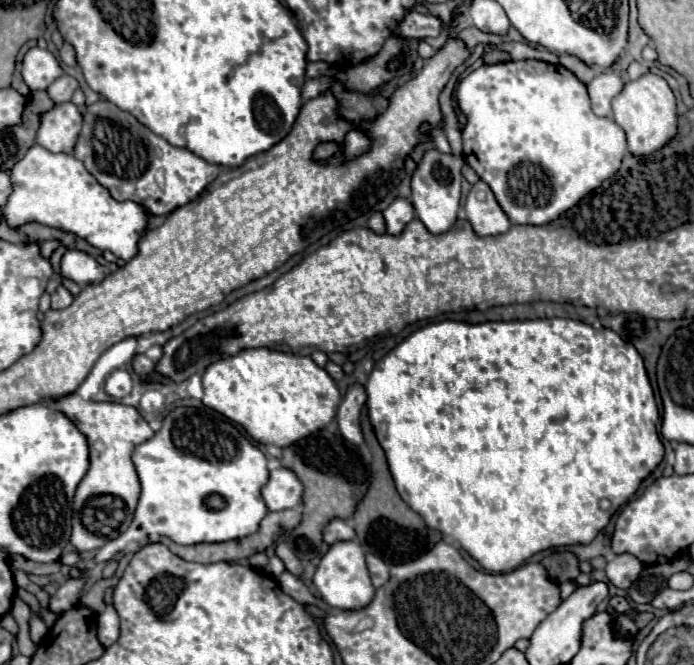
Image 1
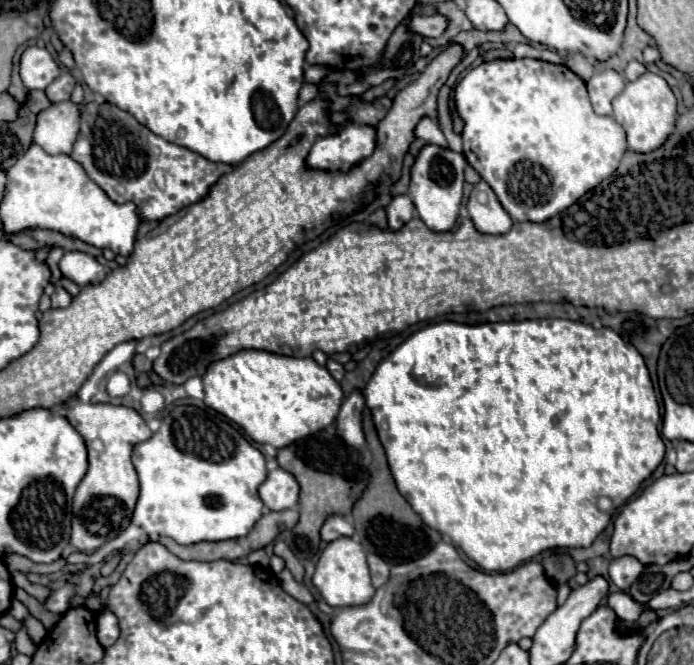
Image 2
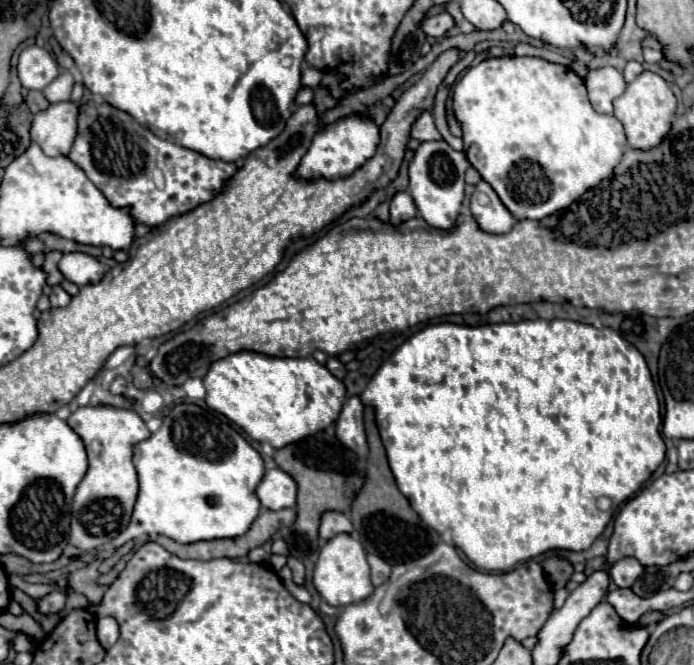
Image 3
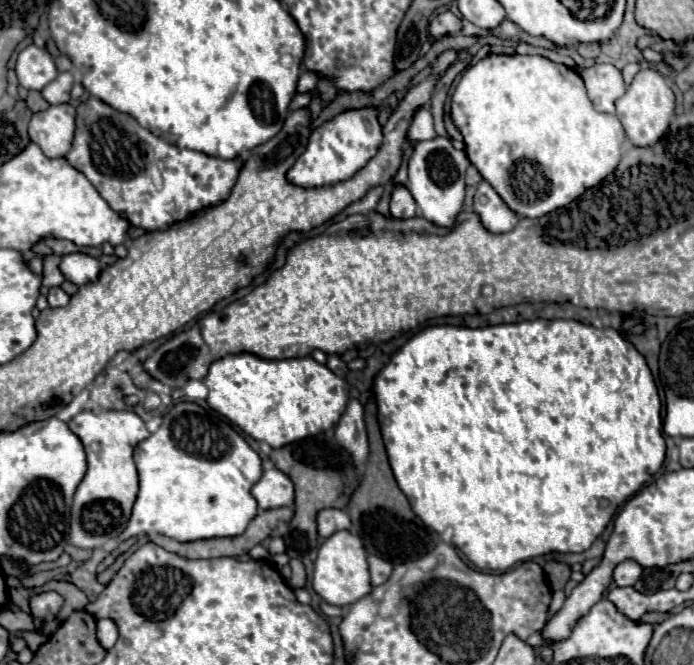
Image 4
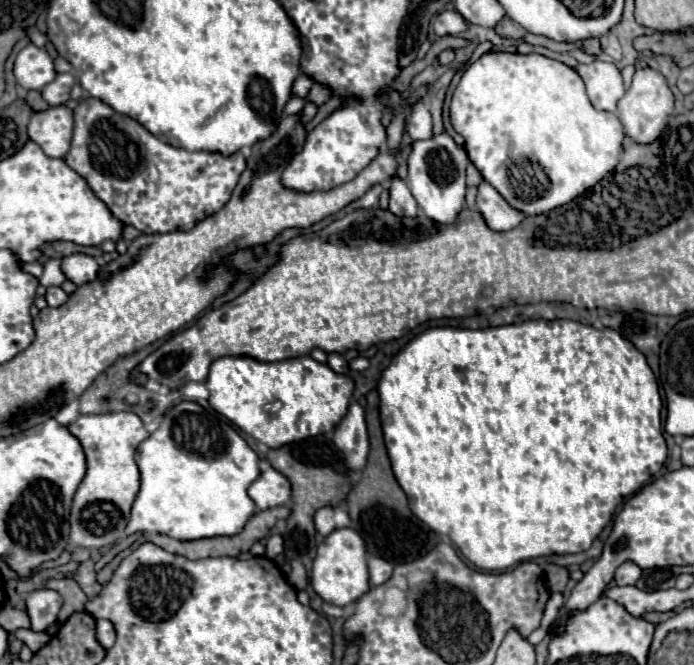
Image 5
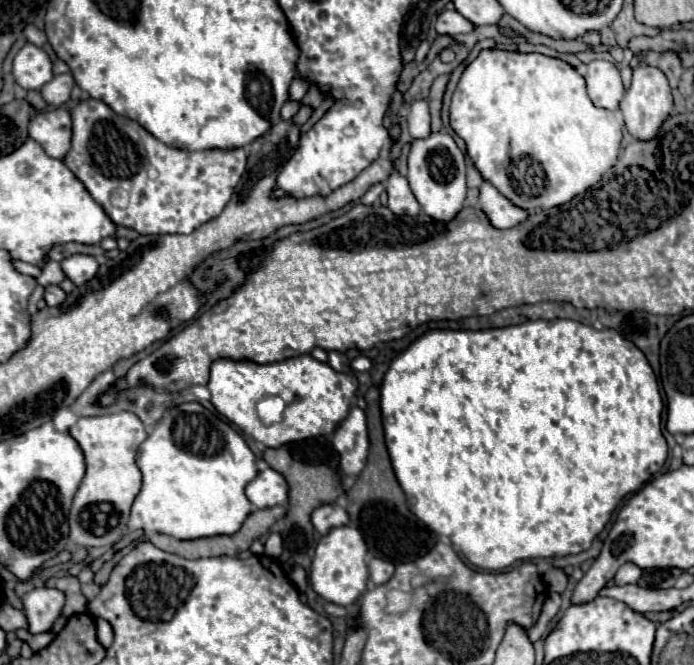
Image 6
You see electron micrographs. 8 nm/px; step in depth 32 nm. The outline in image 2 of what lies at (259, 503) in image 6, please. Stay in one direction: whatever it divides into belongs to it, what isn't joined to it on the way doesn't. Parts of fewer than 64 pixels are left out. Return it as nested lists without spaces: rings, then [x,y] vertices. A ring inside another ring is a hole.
[[[284,468],[268,472],[266,482],[260,486],[260,498],[268,510],[286,510],[298,506],[300,484]]]

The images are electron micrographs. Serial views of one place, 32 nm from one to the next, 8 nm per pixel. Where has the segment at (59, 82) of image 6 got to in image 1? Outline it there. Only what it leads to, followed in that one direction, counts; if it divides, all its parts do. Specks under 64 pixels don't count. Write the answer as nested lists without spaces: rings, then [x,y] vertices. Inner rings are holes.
[[[64,74],[64,76],[56,78],[56,80],[48,86],[48,94],[50,94],[50,98],[52,98],[56,104],[60,104],[60,102],[68,102],[68,100],[72,98],[72,94],[74,94],[76,88],[78,88],[78,80],[72,78],[72,76],[68,76],[68,74]]]

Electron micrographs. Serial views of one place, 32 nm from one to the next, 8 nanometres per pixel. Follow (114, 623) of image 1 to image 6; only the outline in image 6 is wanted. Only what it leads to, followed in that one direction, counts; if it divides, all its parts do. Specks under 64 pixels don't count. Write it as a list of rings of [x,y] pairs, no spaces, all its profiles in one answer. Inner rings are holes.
[[[98,620],[96,624],[98,624],[98,642],[100,642],[104,648],[108,648],[108,646],[112,644],[112,640],[114,640],[112,626],[110,626],[106,620]]]

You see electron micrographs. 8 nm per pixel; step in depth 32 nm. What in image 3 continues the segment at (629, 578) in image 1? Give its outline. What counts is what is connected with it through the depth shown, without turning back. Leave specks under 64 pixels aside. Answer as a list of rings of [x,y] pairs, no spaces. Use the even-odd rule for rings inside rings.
[[[624,558],[610,566],[610,578],[618,588],[630,588],[642,570],[644,566],[636,558]]]

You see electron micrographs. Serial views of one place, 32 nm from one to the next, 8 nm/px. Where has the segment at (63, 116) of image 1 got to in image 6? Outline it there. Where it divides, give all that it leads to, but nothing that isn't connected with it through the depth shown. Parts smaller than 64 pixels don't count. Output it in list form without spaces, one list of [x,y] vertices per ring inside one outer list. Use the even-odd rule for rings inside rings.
[[[56,108],[40,112],[30,120],[30,138],[36,140],[50,158],[64,158],[70,150],[72,138],[72,118],[70,110]]]

